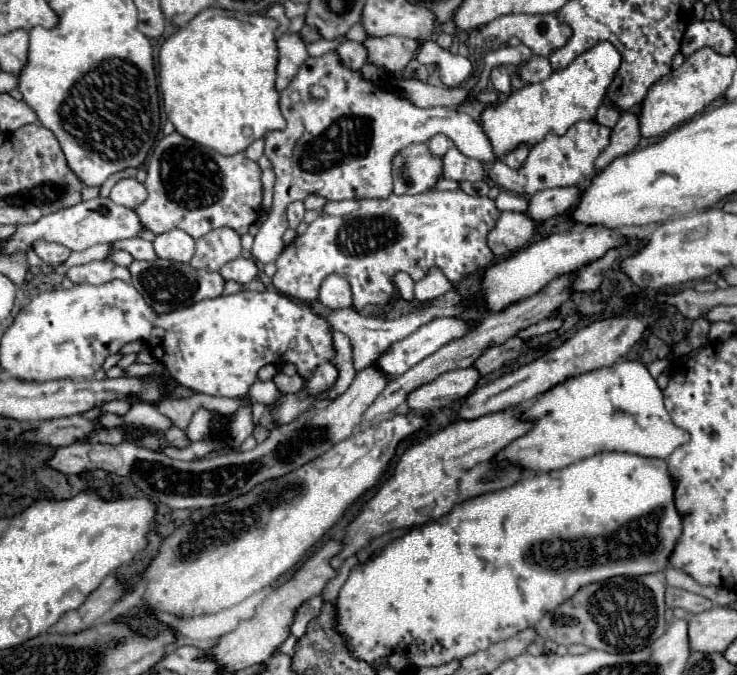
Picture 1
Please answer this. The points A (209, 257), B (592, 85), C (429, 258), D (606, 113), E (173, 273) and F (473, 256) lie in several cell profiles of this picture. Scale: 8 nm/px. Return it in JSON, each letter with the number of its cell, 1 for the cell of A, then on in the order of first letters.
{"A":1,"B":2,"C":3,"D":4,"E":5,"F":3}

